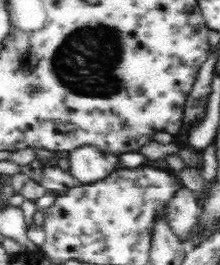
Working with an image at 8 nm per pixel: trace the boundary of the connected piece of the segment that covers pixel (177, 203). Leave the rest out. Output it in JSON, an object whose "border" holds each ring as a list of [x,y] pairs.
{"border":[[[180,185],[172,194],[172,199],[168,201],[166,215],[174,232],[180,236],[180,240],[185,241],[190,228],[199,223],[203,207],[193,197],[190,188]]]}

